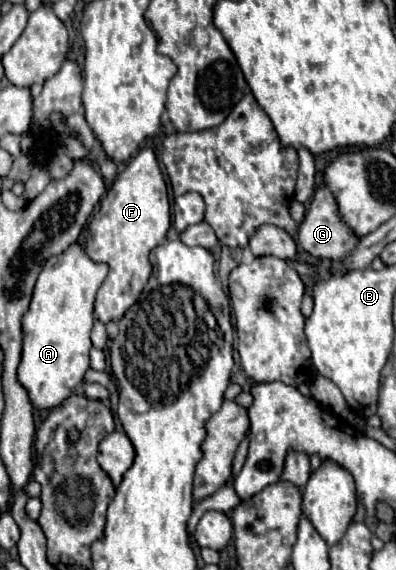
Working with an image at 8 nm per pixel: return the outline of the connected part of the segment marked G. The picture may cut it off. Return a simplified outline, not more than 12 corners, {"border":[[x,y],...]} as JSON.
{"border":[[327,186],[313,196],[299,246],[343,260],[359,238],[339,220]]}

